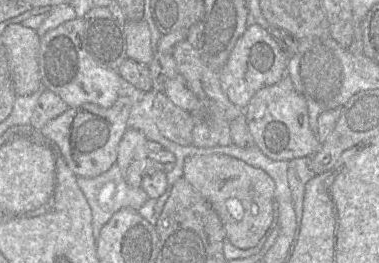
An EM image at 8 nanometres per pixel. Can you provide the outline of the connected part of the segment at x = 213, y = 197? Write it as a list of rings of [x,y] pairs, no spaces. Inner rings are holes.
[[[200,155],[185,159],[183,178],[210,203],[235,247],[254,247],[272,224],[275,183],[262,169],[227,155]]]

